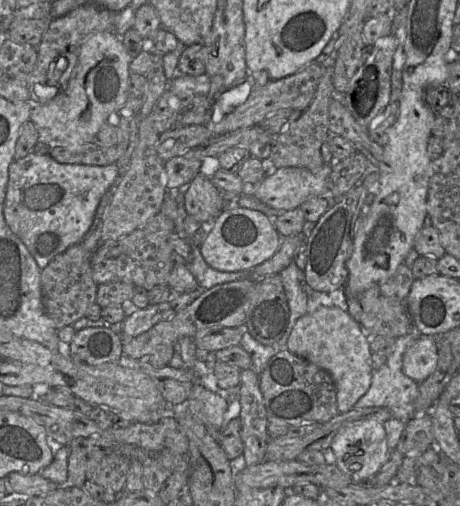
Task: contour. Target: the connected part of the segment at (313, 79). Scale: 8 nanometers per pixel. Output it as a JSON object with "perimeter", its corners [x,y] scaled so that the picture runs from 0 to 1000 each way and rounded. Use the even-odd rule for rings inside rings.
{"perimeter":[[[683,123],[661,130],[637,148],[589,158],[574,170],[559,172],[554,160],[554,170],[535,200],[491,227],[463,225],[467,200],[459,202],[457,213],[446,227],[446,249],[465,269],[480,269],[520,255],[565,247],[574,235],[609,217],[648,217],[659,221],[676,206],[704,142],[707,134]]]}

